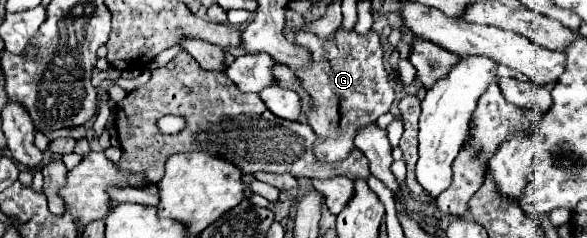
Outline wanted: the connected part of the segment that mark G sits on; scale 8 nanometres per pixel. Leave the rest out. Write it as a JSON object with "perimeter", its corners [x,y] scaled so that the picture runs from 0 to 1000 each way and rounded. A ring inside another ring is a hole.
{"perimeter":[[[578,122],[567,164],[550,172],[530,139],[506,130],[503,189],[523,197],[533,231],[533,273],[503,307],[533,408],[533,458],[523,466],[523,517],[543,576],[537,601],[537,651],[543,676],[557,685],[588,668],[601,618],[605,550],[615,525],[642,508],[646,483],[663,466],[673,416],[652,282],[652,197],[646,181],[646,147],[639,130],[608,147],[605,130],[591,139]]]}

